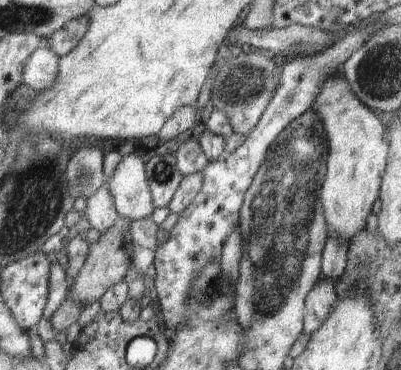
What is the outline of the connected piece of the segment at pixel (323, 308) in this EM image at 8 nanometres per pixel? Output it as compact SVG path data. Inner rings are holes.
M320 278L314 283L305 300L304 331L307 335L312 334L326 318L331 306L335 303L334 282Z

